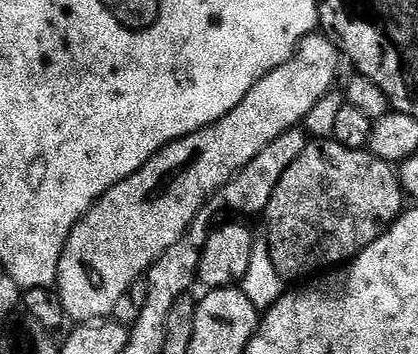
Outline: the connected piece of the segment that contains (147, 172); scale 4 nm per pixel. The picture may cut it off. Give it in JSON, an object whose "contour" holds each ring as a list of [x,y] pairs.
{"contour":[[[319,31],[309,34],[299,44],[295,54],[257,82],[253,91],[249,91],[249,95],[245,95],[245,99],[241,99],[241,103],[237,103],[229,115],[196,133],[169,143],[154,153],[133,175],[102,193],[88,213],[75,224],[61,251],[57,292],[68,318],[75,323],[94,323],[110,318],[119,300],[128,296],[131,285],[146,274],[157,257],[169,251],[173,243],[187,234],[187,228],[205,202],[215,196],[221,186],[233,180],[235,174],[240,173],[256,155],[261,155],[261,151],[265,151],[273,139],[280,137],[286,129],[296,128],[305,115],[313,111],[313,103],[332,92],[334,85],[331,84],[335,81],[339,61],[341,54],[332,38]]]}

